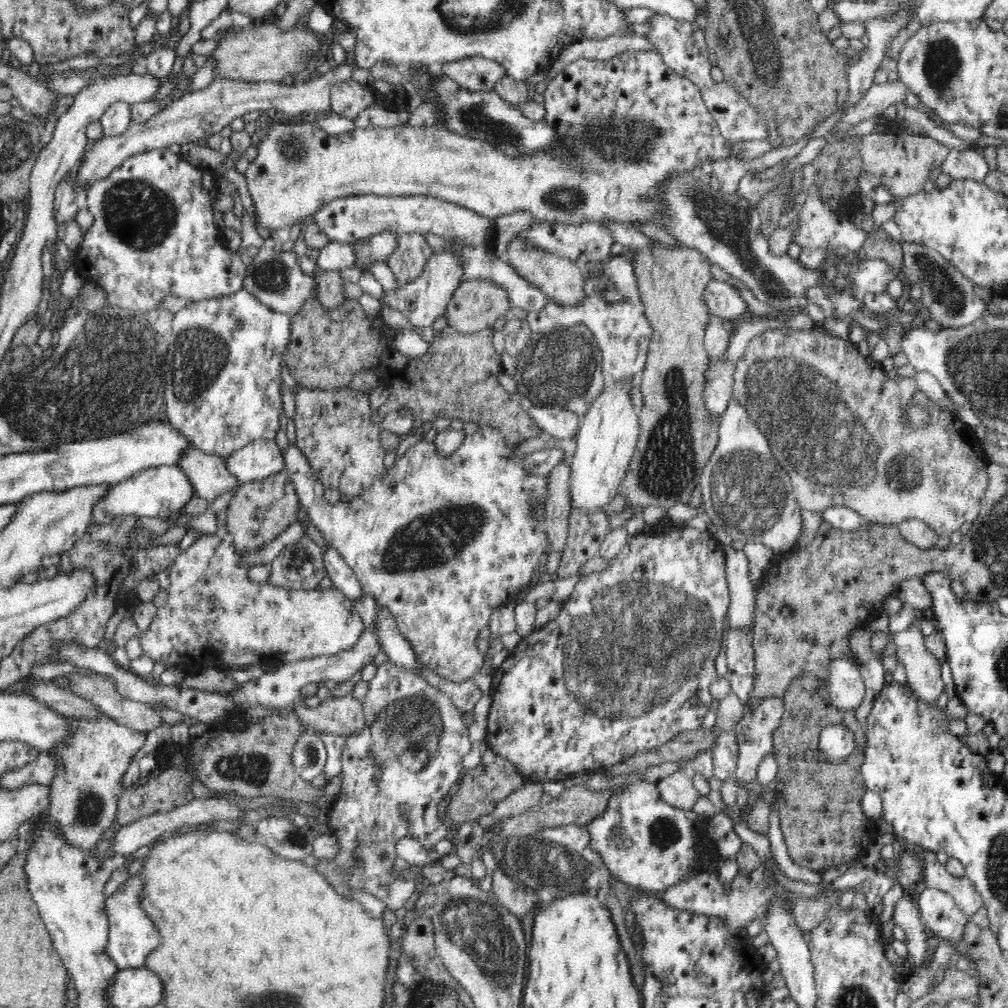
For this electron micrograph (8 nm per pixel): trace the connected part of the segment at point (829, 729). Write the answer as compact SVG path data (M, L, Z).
M843 723L830 724L822 728L818 746L829 764L839 764L856 750L854 733Z

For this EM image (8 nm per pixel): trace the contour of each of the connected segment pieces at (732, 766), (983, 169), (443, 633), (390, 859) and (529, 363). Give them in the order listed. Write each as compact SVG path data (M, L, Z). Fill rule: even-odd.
M732 732L721 733L715 744L716 746L711 748L713 759L713 777L720 781L726 781L727 779L734 777L738 766L739 752L736 737Z
M954 150L943 162L940 170L952 179L983 181L988 174L988 164L982 153L975 150Z
M482 426L476 432L465 435L462 444L452 451L449 455L440 455L436 451L436 445L433 442L424 440L418 441L407 448L407 451L397 458L385 473L374 478L372 486L369 486L362 494L352 497L352 501L346 503L341 500L336 505L331 505L324 496L325 487L317 480L312 467L306 460L306 457L300 452L297 445L288 444L288 448L284 450L283 458L285 461L284 471L288 473L293 485L295 486L297 495L299 496L299 504L303 506L307 512L311 522L318 528L328 543L344 558L345 563L354 571L355 577L362 585L362 594L375 598L375 610L380 607L386 607L394 621L398 631L404 635L412 650L415 651L418 660L427 664L427 666L436 672L438 676L452 680L454 682L462 682L468 680L478 671L482 671L483 656L478 652L476 645L476 637L482 628L488 626L492 613L502 605L511 602L518 595L525 584L533 578L538 569L540 556L545 553L548 544L547 530L543 525L545 521L545 511L539 512L537 519L530 516L530 502L544 503L546 501L546 480L548 475L532 475L522 467L521 456L516 455L514 450L517 446L510 445L504 437L504 433L498 433L498 430L490 429L490 426Z
M392 661L377 666L377 672L369 680L369 689L362 701L365 725L357 733L345 737L346 746L340 754L340 765L337 767L337 772L342 772L342 788L326 809L328 827L338 841L339 852L331 860L314 861L313 866L334 889L371 894L395 911L408 904L414 890L412 883L408 884L405 879L394 879L390 873L397 856L396 843L410 837L419 839L420 844L430 850L436 842L452 837L453 828L442 822L438 803L442 806L458 788L463 774L462 762L464 756L472 751L472 746L468 739L468 727L451 698L429 685L426 679ZM378 771L382 771L380 784L373 780ZM402 803L411 809L406 814L410 822L403 820L403 814L399 813Z
M574 325L548 335L533 335L529 345L519 356L517 372L513 378L517 382L517 392L524 396L527 403L542 408L563 409L575 413L580 418L587 414L594 398L600 394L604 386L601 367L602 351L594 342L594 335L586 325Z

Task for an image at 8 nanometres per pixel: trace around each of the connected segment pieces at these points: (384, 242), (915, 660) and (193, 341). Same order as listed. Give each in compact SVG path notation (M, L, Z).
M382 231L352 244L356 269L364 273L371 268L372 262L386 263L387 255L394 250L396 236L396 233Z
M883 613L872 619L868 623L868 626L870 626L872 632L876 632L876 630L886 632L889 641L891 639L897 645L896 658L900 658L901 662L903 662L908 687L918 695L918 699L922 699L924 703L936 702L938 696L940 696L940 693L944 690L944 681L942 680L941 673L943 662L926 648L925 636L920 631L920 617L912 621L912 624L909 624L907 628L900 633L889 632L889 618Z
M240 290L235 294L216 298L212 300L189 302L174 316L172 323L172 335L169 338L168 352L165 357L164 379L165 379L165 395L164 403L166 403L166 419L170 421L176 430L184 434L193 446L200 449L206 454L215 454L216 456L229 457L235 450L244 448L249 442L254 442L260 438L273 440L280 428L280 415L283 412L282 394L280 393L280 384L282 384L282 361L284 359L284 351L287 350L287 344L291 342L291 316L284 313L278 313L268 309L262 305L262 302L255 298L250 292Z

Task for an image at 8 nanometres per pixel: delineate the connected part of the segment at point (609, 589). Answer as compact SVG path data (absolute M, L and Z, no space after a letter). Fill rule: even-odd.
M669 518L657 527L646 528L646 534L628 536L620 553L609 560L600 573L594 571L582 577L569 598L562 601L558 614L554 614L554 618L550 618L546 626L516 640L504 664L495 669L496 676L492 676L491 684L492 708L488 715L488 736L484 739L488 742L488 748L512 762L525 778L530 778L536 772L542 780L557 782L584 770L596 772L598 766L612 767L634 754L658 750L658 747L673 741L678 734L698 729L713 699L709 693L709 684L717 676L714 664L719 650L722 650L722 625L730 604L726 562L724 546L707 530L699 531L690 526L678 527L671 524Z

